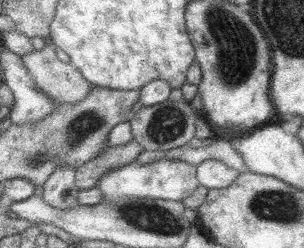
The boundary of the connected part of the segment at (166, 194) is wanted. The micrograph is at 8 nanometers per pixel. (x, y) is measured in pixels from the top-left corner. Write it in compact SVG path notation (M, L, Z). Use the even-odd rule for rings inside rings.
M166 158L149 164L130 162L129 164L109 169L97 179L95 187L102 194L101 204L119 200L124 196L182 201L191 196L200 185L196 173L197 167L194 164L185 162L183 159Z

